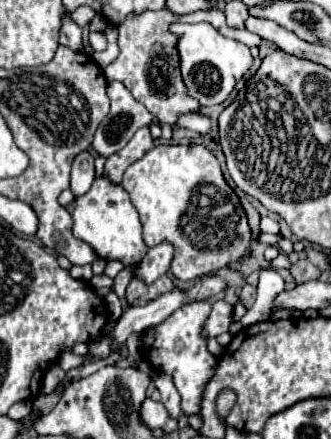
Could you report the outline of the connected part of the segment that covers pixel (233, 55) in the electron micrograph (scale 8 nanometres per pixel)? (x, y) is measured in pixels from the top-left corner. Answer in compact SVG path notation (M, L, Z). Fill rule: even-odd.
M171 24L171 32L177 36L177 52L179 52L179 68L183 82L187 84L189 96L195 98L201 106L215 106L221 104L229 92L233 90L235 82L249 70L253 64L253 56L249 48L237 40L221 36L211 24Z

